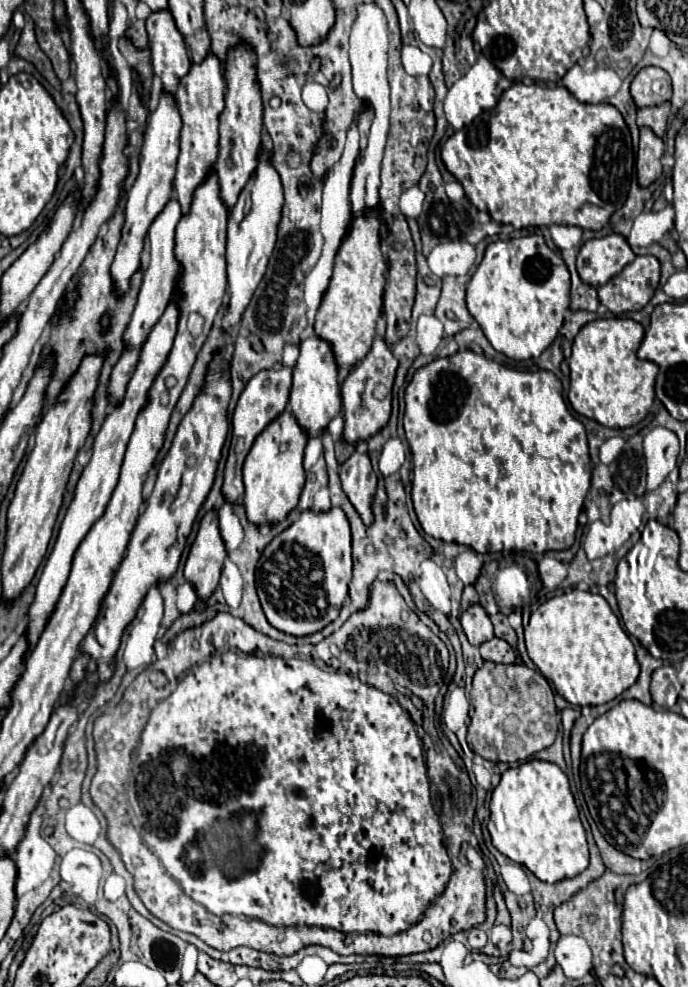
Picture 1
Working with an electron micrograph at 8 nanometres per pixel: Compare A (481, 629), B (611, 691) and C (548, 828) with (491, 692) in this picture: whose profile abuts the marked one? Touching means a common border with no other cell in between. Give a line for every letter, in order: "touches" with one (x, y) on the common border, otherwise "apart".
A: apart
B: touches (546, 679)
C: touches (523, 763)

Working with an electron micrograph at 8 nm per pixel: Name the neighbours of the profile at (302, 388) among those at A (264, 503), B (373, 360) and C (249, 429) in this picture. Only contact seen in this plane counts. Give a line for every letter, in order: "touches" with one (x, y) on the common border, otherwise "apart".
A: touches (296, 422)
B: touches (341, 400)
C: touches (290, 388)

